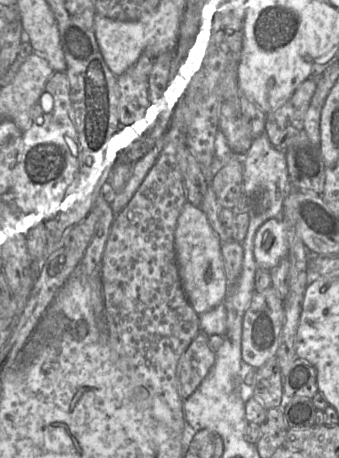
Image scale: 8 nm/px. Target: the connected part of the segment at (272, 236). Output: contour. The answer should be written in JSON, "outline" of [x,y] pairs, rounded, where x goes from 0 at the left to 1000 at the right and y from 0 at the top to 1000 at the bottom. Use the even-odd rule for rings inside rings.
{"outline":[[[791,478],[761,498],[749,517],[749,561],[761,581],[796,590],[850,561],[850,552],[850,524],[832,478]]]}

